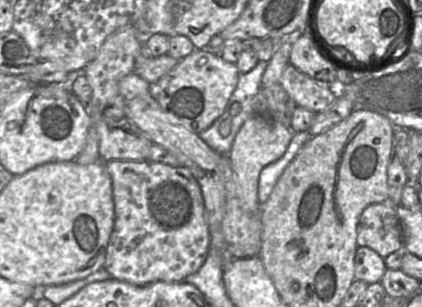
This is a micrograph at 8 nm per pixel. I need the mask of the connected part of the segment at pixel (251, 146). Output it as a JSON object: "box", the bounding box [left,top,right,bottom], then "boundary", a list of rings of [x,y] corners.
{"box":[227,114,293,213],"boundary":[[[262,114],[250,116],[236,134],[227,157],[233,171],[238,194],[242,197],[246,208],[250,212],[260,213],[258,180],[261,170],[285,153],[292,136],[293,132],[290,127],[286,127]]]}

